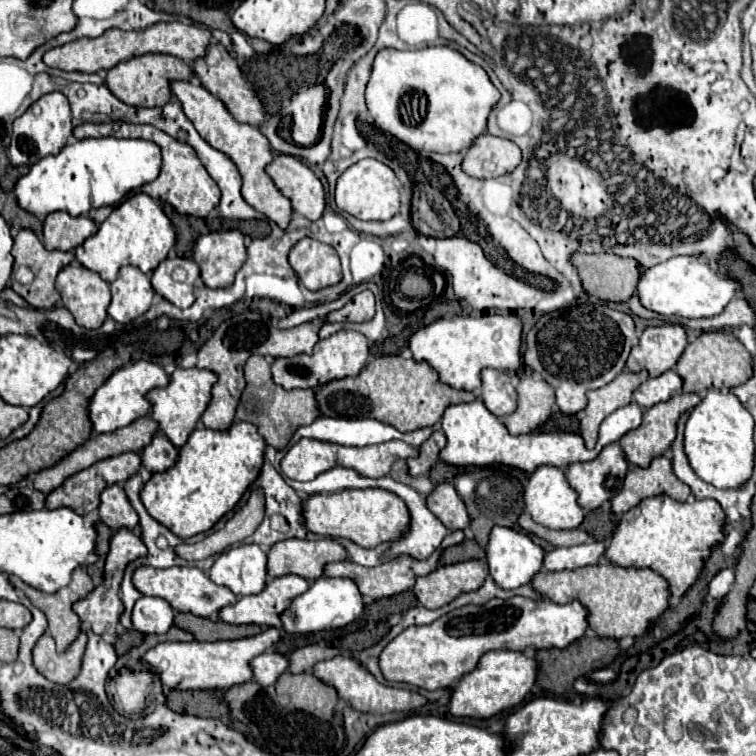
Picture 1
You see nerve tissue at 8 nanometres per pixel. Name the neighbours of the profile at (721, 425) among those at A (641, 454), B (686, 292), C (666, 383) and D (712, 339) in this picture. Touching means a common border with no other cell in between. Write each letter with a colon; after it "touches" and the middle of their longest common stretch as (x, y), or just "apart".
A: touches (697, 404)
B: apart
C: apart
D: touches (715, 389)

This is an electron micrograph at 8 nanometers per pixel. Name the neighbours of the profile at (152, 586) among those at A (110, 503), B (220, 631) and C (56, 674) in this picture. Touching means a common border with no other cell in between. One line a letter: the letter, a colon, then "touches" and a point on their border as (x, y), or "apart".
A: apart
B: touches (195, 615)
C: apart

